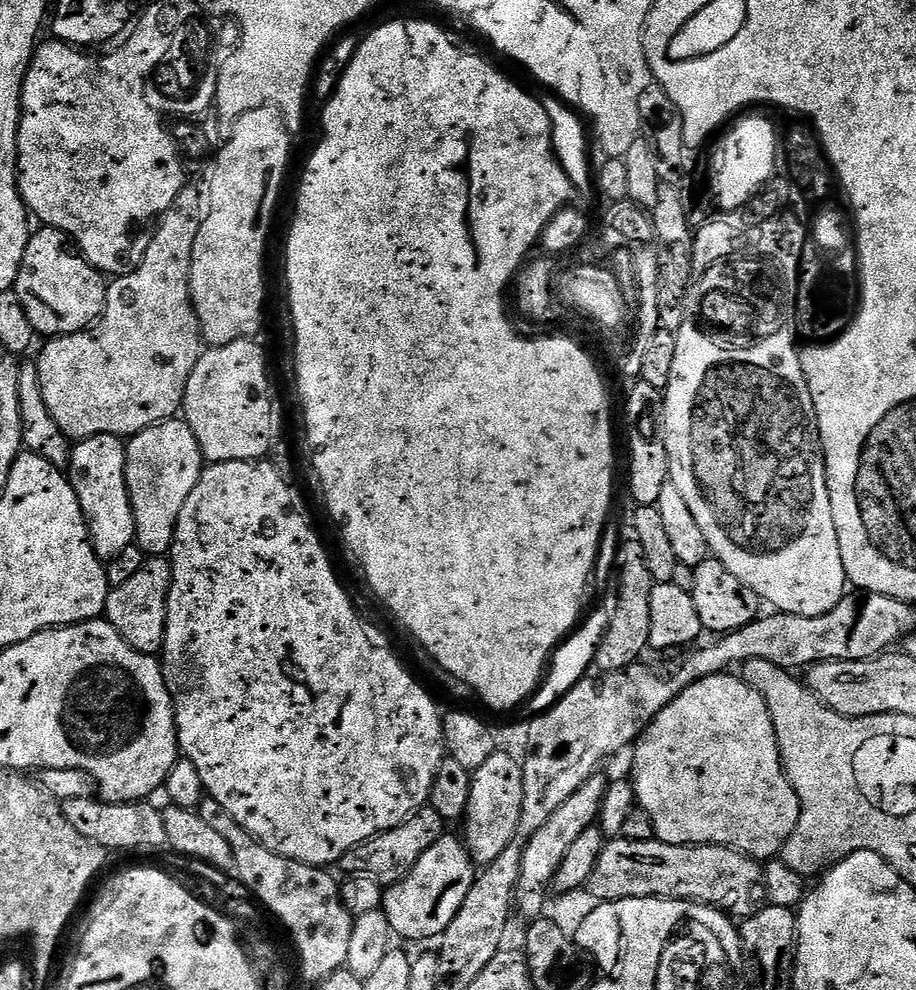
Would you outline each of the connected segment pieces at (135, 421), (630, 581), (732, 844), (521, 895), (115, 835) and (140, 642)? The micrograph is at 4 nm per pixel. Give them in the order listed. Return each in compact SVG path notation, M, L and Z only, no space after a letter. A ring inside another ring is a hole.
M192 186L184 187L170 210L160 217L139 266L108 284L104 315L98 323L85 331L57 336L45 343L48 345L41 350L40 360L35 361L42 398L46 398L58 430L69 440L79 442L102 434L131 438L150 426L173 419L181 411L186 382L190 382L190 374L194 374L194 366L198 366L200 353L206 348L190 294L194 238L198 238L205 211L205 193Z
M628 538L628 541L616 552L616 564L620 567L620 593L616 596L616 609L611 609L611 616L608 628L604 632L600 645L597 646L595 656L595 667L600 667L601 673L621 672L624 668L629 668L631 664L637 663L641 659L643 652L649 651L650 642L650 594L652 593L653 578L650 570L646 570L646 558L642 554L642 542L635 538Z
M721 674L702 678L694 682L670 706L663 708L657 716L649 722L648 727L640 734L640 739L634 745L636 753L632 756L632 776L630 783L636 792L636 803L646 814L650 814L650 822L654 822L655 839L663 844L717 844L738 850L744 856L750 856L757 862L767 862L779 857L784 844L794 834L794 826L798 826L800 803L798 794L790 786L787 774L784 773L784 764L780 761L778 738L774 734L774 722L770 718L770 710L766 706L766 698L754 690L754 686L746 686L746 682L736 674Z
M604 774L591 776L585 784L578 786L578 790L574 790L574 794L570 794L570 798L566 798L566 802L562 802L562 806L558 806L558 810L554 810L550 822L546 822L546 826L542 826L542 830L530 838L522 854L521 876L518 878L514 899L515 907L518 912L520 908L522 915L536 918L543 913L540 911L544 908L544 895L552 888L552 880L558 866L562 866L562 858L566 858L566 850L574 846L582 830L593 827L599 821L600 803L609 783L609 777L604 777Z
M74 798L63 801L62 807L66 822L70 822L82 838L90 838L90 842L102 846L109 853L148 852L151 848L163 849L168 843L164 813L159 807L156 809L152 802L106 804L99 798Z
M150 556L142 562L142 567L134 573L123 586L111 589L108 601L104 607L104 616L109 624L118 630L118 634L131 648L147 656L156 656L163 653L166 626L168 625L168 595L172 585L172 561L163 556Z

